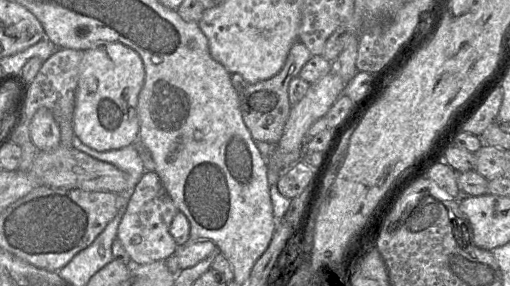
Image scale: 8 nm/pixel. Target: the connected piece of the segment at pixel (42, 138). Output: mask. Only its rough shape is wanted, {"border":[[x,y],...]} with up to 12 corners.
{"border":[[45,107],[35,112],[29,134],[39,151],[61,144],[59,124]]}

